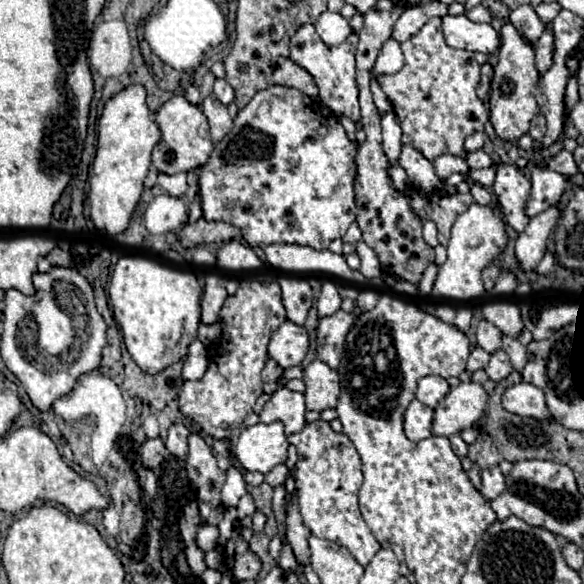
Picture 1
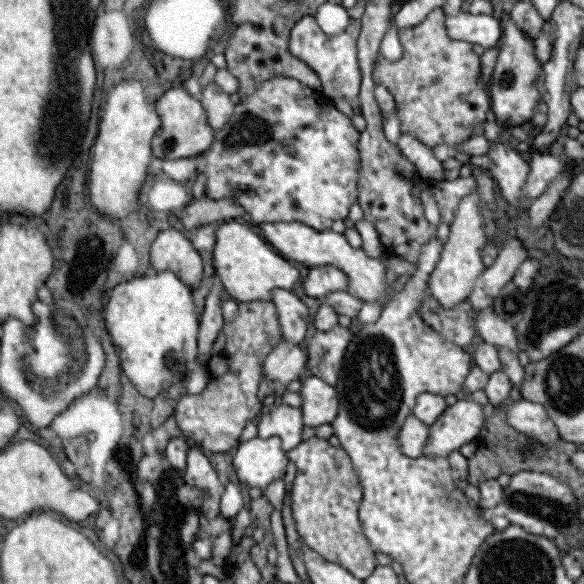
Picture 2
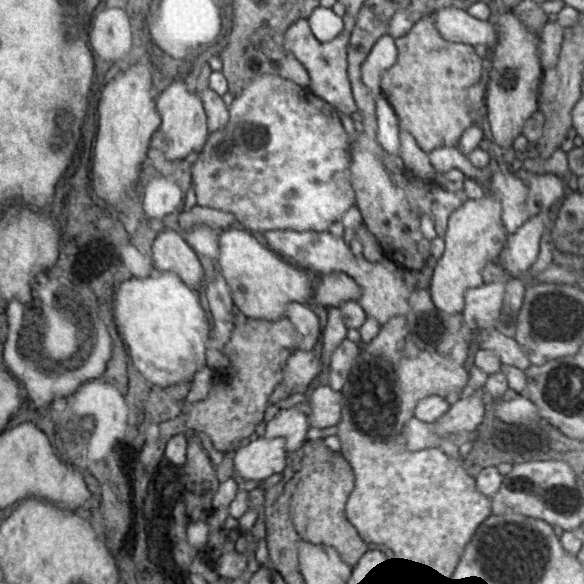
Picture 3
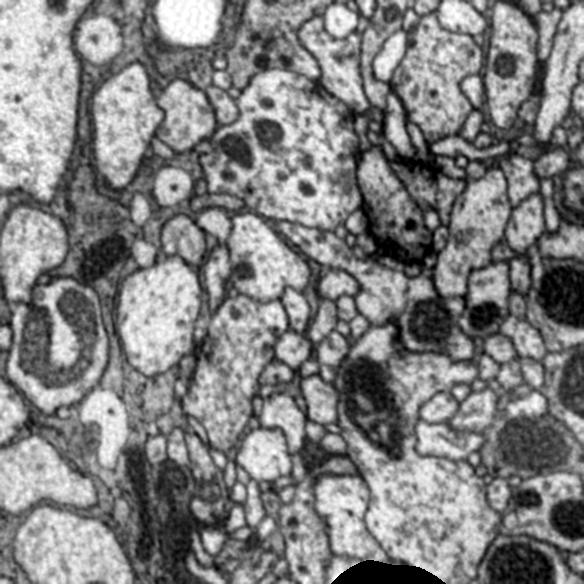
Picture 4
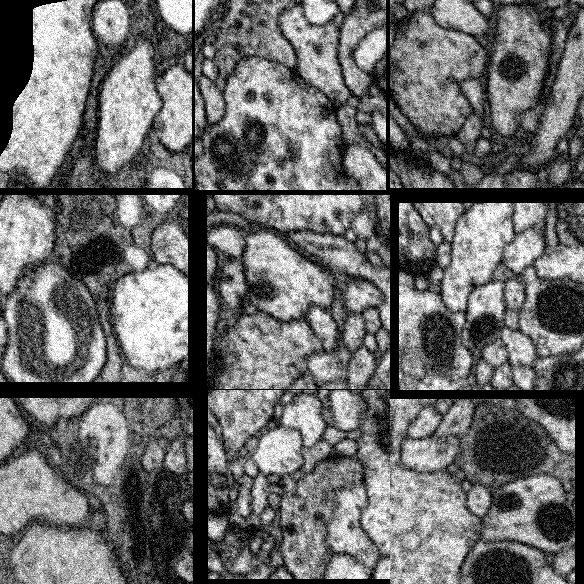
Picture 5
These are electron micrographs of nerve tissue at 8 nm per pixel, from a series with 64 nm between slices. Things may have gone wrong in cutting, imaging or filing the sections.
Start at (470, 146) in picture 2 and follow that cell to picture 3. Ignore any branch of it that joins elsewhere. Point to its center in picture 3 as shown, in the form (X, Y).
(480, 158)

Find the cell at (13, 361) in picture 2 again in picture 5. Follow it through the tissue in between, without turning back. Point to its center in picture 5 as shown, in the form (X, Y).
(50, 356)

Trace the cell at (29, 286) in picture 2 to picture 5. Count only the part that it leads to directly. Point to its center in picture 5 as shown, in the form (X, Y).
(21, 232)

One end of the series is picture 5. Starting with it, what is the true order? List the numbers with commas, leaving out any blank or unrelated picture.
5, 4, 3, 1, 2

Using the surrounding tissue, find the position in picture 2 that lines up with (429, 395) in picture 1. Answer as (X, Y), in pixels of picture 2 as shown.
(428, 412)

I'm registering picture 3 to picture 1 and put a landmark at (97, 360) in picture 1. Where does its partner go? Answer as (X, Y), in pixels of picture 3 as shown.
(99, 370)

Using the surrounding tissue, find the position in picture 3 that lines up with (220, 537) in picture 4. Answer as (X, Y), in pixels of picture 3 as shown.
(205, 527)

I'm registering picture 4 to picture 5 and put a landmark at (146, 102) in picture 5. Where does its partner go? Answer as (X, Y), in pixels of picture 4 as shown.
(146, 112)

